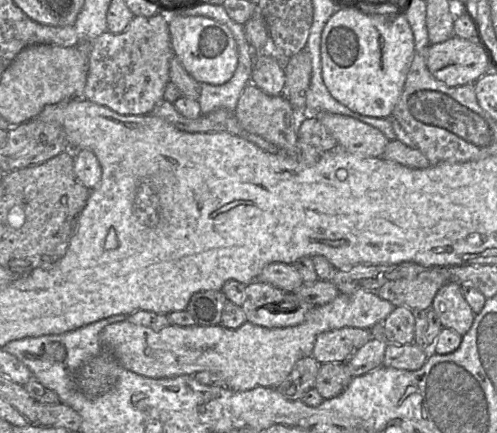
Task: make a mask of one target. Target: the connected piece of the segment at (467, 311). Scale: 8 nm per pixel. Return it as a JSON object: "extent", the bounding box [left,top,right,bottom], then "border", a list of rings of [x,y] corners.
{"extent":[431,282,476,336],"border":[[[449,282],[440,288],[431,308],[443,328],[451,329],[461,336],[470,330],[476,315],[463,296],[461,285],[456,282]]]}

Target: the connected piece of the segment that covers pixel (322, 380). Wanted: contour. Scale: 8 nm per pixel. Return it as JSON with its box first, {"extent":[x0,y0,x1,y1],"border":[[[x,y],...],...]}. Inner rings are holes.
{"extent":[314,362,353,399],"border":[[[346,362],[322,364],[314,388],[324,399],[339,396],[351,383],[353,377]]]}

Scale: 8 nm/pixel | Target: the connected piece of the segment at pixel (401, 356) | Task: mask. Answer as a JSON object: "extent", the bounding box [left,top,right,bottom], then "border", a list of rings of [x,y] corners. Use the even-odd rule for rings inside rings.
{"extent":[382,343,431,370],"border":[[[388,343],[382,366],[402,370],[419,370],[431,351],[425,351],[415,343],[397,345]]]}

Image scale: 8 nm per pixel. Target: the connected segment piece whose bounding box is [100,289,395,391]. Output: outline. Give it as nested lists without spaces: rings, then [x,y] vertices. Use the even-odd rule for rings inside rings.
[[[359,289],[351,295],[339,294],[331,302],[312,307],[304,321],[286,328],[265,328],[246,321],[237,329],[216,326],[168,325],[160,330],[127,320],[106,326],[101,333],[102,352],[107,350],[125,369],[154,378],[195,375],[201,371],[219,374],[227,388],[246,391],[256,387],[277,388],[291,373],[296,362],[311,356],[319,334],[344,327],[371,329],[384,320],[395,306],[374,292]]]

